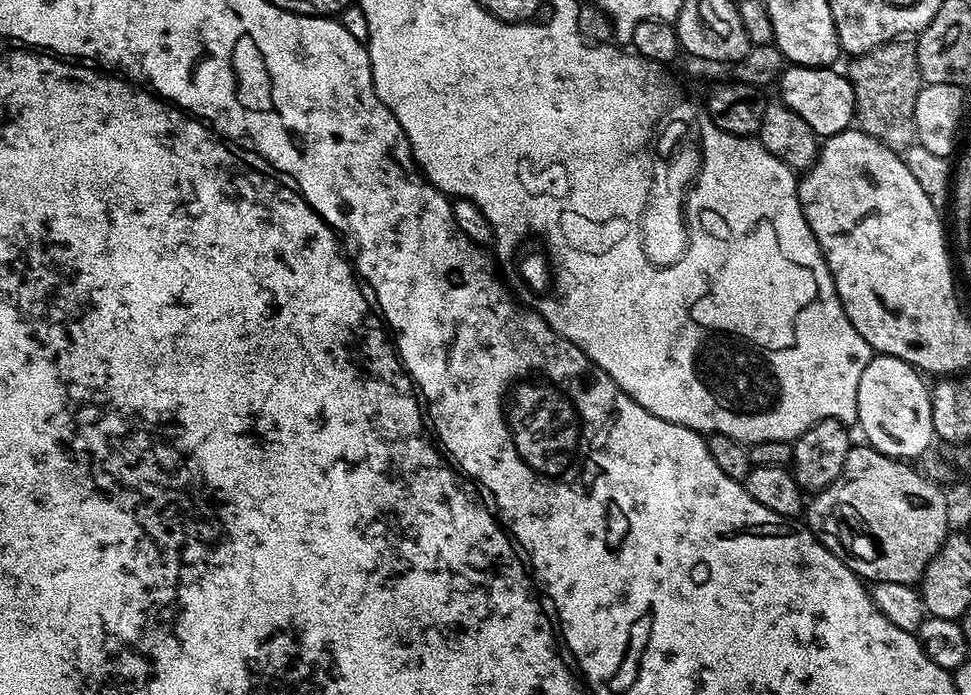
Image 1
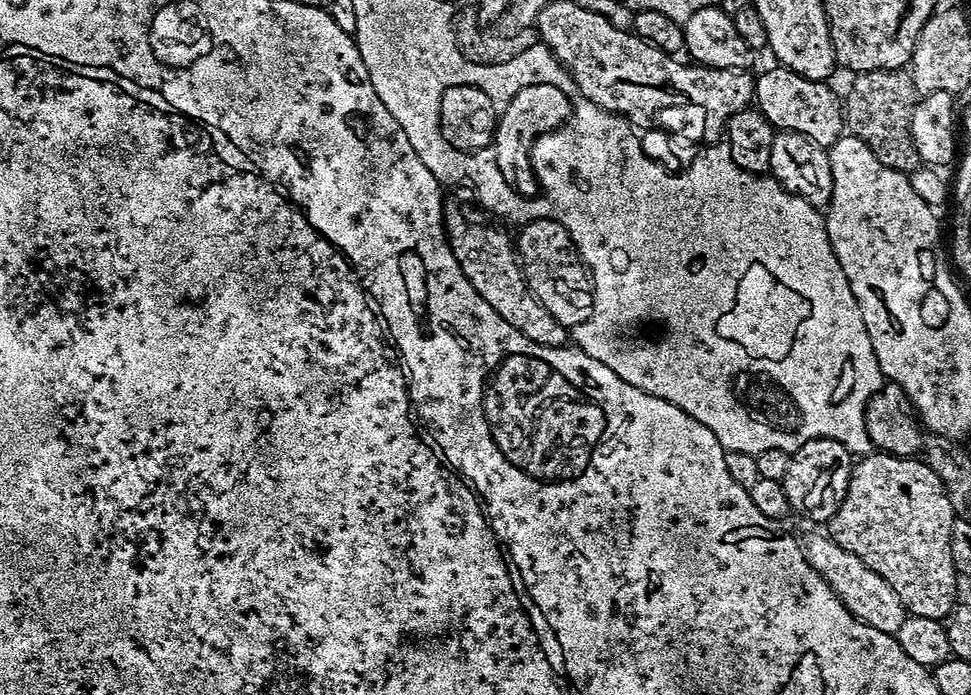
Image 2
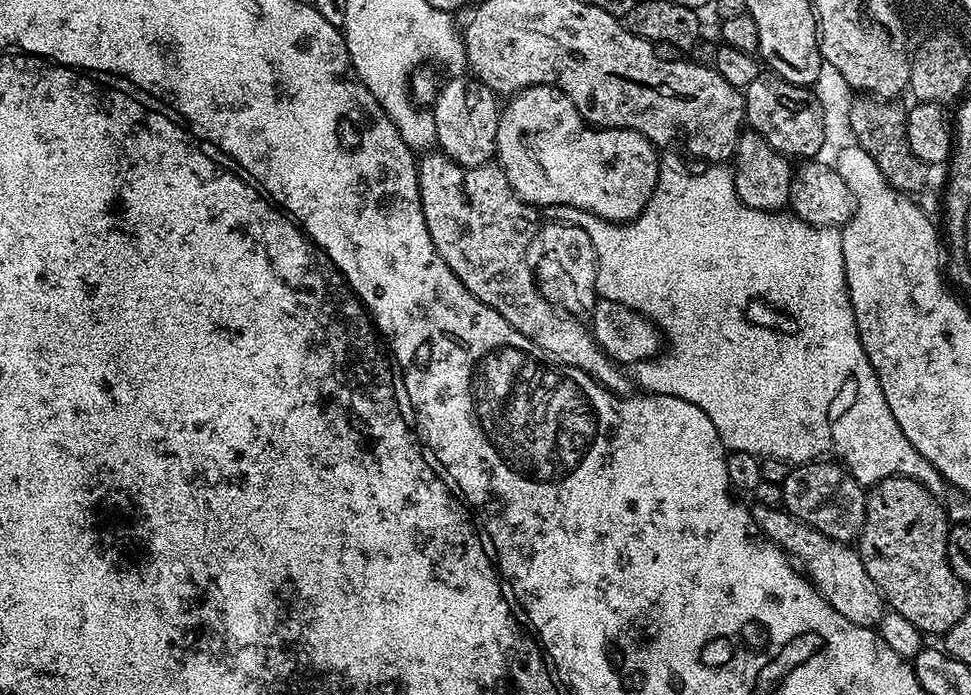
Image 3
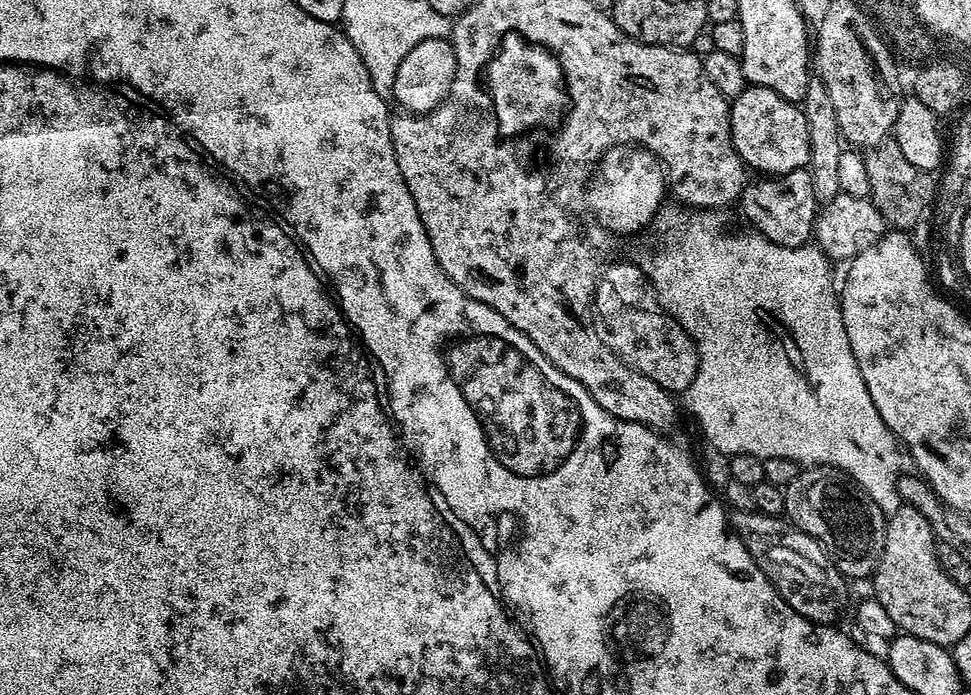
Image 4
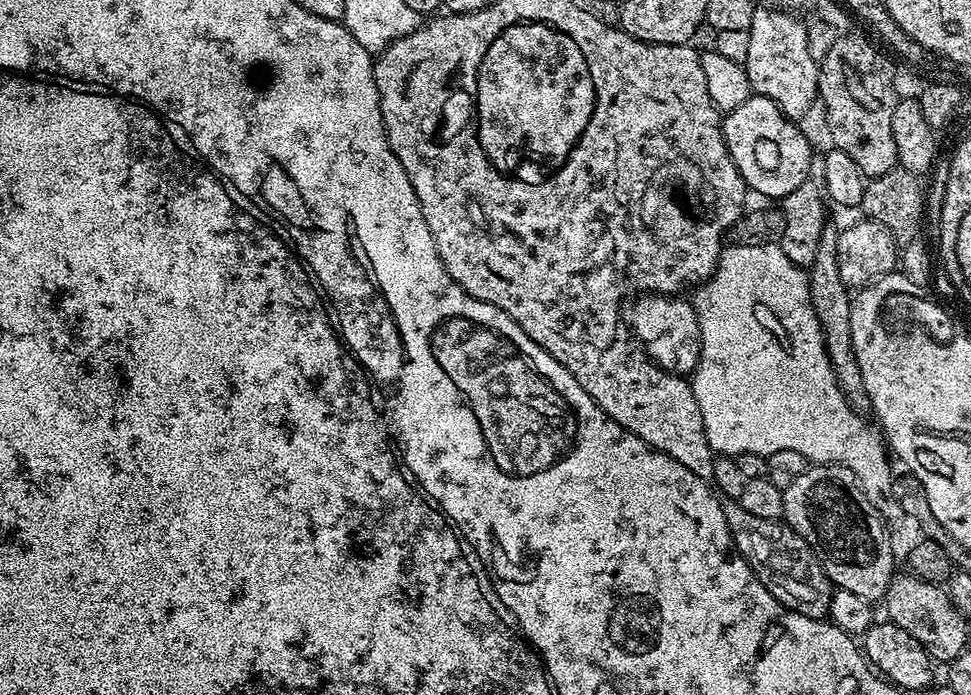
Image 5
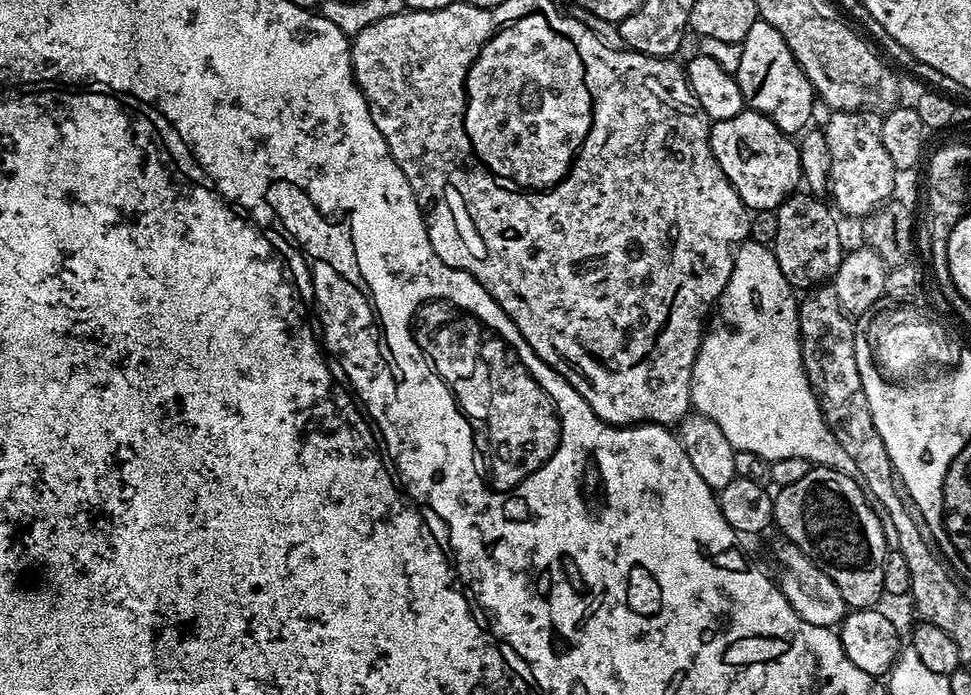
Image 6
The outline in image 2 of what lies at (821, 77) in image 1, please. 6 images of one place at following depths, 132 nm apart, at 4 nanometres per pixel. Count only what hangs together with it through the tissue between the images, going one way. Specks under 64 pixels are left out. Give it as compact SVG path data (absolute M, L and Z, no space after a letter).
M783 66L775 67L756 76L755 107L760 109L773 129L806 134L806 138L818 146L826 150L831 148L846 128L841 97L836 94L831 83L799 76L794 70Z

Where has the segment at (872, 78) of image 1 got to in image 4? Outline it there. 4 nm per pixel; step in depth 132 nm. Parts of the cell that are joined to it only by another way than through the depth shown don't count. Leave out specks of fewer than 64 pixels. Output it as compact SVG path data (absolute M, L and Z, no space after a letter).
M889 138L863 153L868 179L867 195L879 210L885 225L896 230L912 230L923 216L928 216L938 191L938 180L931 172L918 170L898 150L895 139Z

